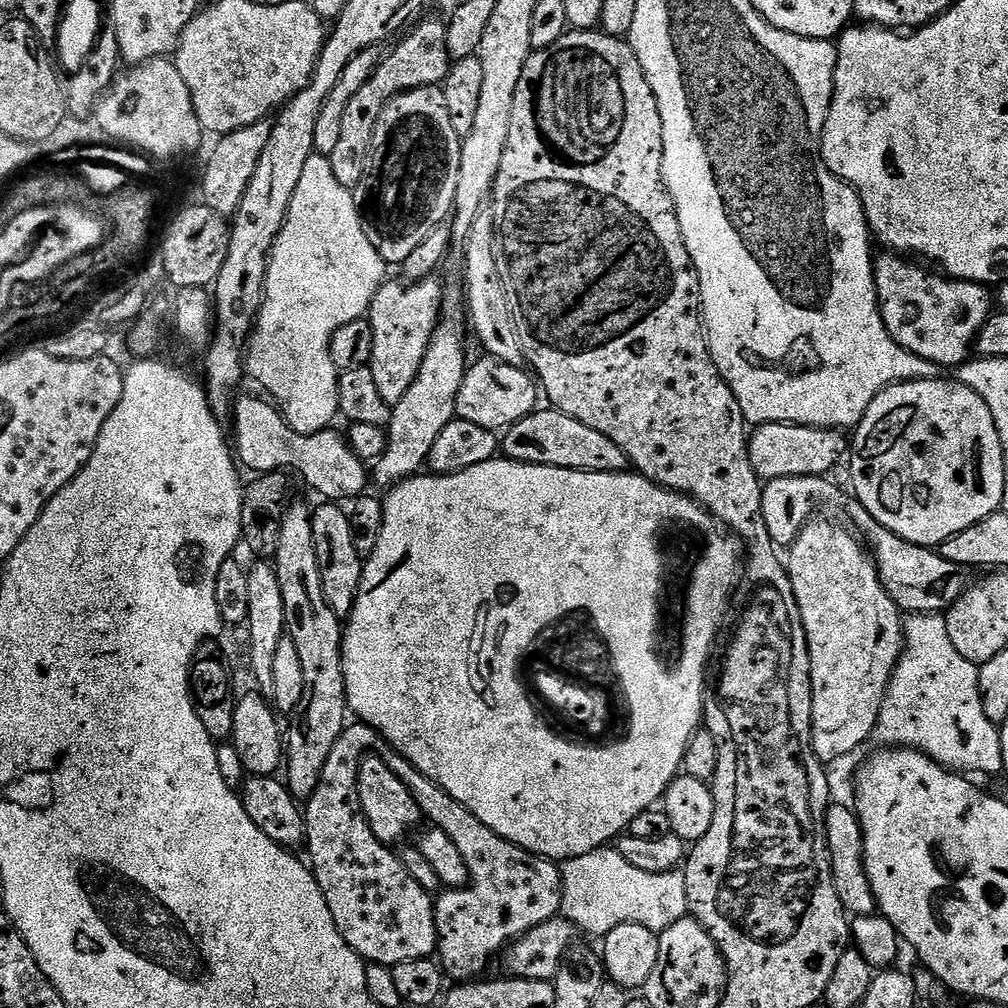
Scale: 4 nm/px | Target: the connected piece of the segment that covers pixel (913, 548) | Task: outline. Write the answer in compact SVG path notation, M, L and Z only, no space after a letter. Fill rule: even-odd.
M852 502L848 508L848 516L851 527L859 533L863 543L872 553L872 559L876 562L876 572L886 594L890 594L892 601L900 607L901 613L947 613L952 604L958 602L960 595L967 590L970 577L969 569L965 565L942 558L939 551L906 542L901 536L879 524L859 502Z

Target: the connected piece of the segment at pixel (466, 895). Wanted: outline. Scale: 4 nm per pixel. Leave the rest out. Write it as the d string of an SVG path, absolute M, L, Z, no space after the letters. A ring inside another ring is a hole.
M352 722L352 723L349 723L347 727L345 727L344 733L341 734L340 737L338 738L338 742L334 742L334 750L330 750L330 758L326 758L326 766L322 768L322 778L318 782L318 790L314 790L314 794L303 805L303 809L304 809L304 825L306 826L306 834L304 835L304 839L306 841L306 849L308 848L308 856L309 856L309 857L307 856L307 859L310 861L310 867L311 867L312 873L314 874L314 878L316 879L316 881L318 882L318 886L322 890L322 898L326 898L326 906L330 906L330 914L334 914L334 926L338 926L338 934L342 934L342 938L346 938L346 942L348 943L348 945L350 945L351 948L355 950L356 953L359 954L361 958L364 959L365 962L369 964L387 964L391 966L394 964L401 964L402 962L410 962L411 960L426 960L426 959L429 959L429 957L433 955L432 951L434 951L435 948L437 948L437 950L440 951L440 956L438 955L438 963L445 977L447 977L447 979L452 982L467 982L469 980L474 980L474 979L483 977L485 973L487 973L484 971L486 971L488 968L488 960L494 959L495 956L497 959L497 957L499 957L501 953L503 953L504 949L507 948L508 945L512 943L512 941L516 940L517 937L521 936L522 934L526 934L530 930L534 930L534 926L540 926L542 922L546 922L550 918L554 918L555 916L561 915L560 907L562 906L562 878L560 877L560 873L562 871L562 868L561 868L561 865L557 863L557 861L547 860L547 858L544 856L534 856L532 855L531 852L525 852L524 849L519 848L519 846L515 844L514 842L510 842L509 840L504 840L498 834L494 834L494 830L490 830L490 826L486 826L482 822L478 822L478 818L474 818L474 814L470 814L470 810L466 810L466 806L462 806L462 802L458 802L454 798L450 798L450 794L446 794L446 790L442 790L442 786L438 786L434 782L430 782L430 778L426 778L426 774L422 774L421 772L419 772L419 770L415 768L413 764L410 763L409 760L407 760L406 758L402 758L402 754L398 754L397 752L393 750L393 748L390 745L385 744L383 738L380 737L380 733L375 732L373 728L368 724ZM371 752L375 753L375 755L377 756L380 756L382 762L384 762L386 766L388 766L390 770L394 772L394 774L398 774L398 778L402 778L402 782L406 782L406 786L410 790L410 794L414 794L414 798L418 802L418 806L420 807L421 813L423 813L423 815L427 817L427 819L429 816L429 818L432 819L431 823L435 825L435 827L442 829L443 831L446 832L446 834L450 836L450 838L453 839L454 845L458 846L458 850L461 851L462 858L465 859L466 866L469 867L470 881L467 887L453 888L451 890L441 891L439 895L435 897L435 900L437 899L436 908L434 905L432 905L432 900L434 900L433 893L430 893L424 890L422 886L420 886L418 882L416 882L414 878L410 876L410 872L406 870L406 866L404 866L403 862L400 861L399 855L397 855L397 853L393 851L393 849L389 847L389 845L384 844L382 841L379 841L378 838L374 836L374 833L372 830L370 830L370 825L366 820L366 814L364 814L363 811L360 809L359 796L358 796L359 764L360 764L360 760L363 759L363 757L366 754L371 753Z

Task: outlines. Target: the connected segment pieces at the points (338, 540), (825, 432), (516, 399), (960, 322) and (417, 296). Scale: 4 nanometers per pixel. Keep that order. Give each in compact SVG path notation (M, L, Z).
M324 502L324 505L319 509L318 507L312 513L312 525L314 526L314 554L318 554L318 566L320 567L320 573L322 574L322 594L326 598L326 606L330 606L330 610L334 610L334 614L341 618L346 618L352 612L352 607L356 601L356 595L358 594L358 586L362 582L362 574L364 573L364 560L358 554L358 550L354 550L354 534L350 534L350 522L348 521L348 513L342 507L339 508L339 503L336 502Z
M787 422L762 424L748 437L750 466L754 466L757 476L764 482L795 476L827 477L828 471L843 458L844 451L845 456L849 451L850 440L844 436L847 435L835 428L811 428Z
M485 355L483 359L473 359L464 369L462 386L456 399L456 415L459 419L493 430L503 430L537 411L538 384L523 367L510 366L490 355Z
M885 251L883 255L875 257L874 282L882 322L890 338L894 338L898 346L910 350L910 354L918 354L918 358L926 358L926 362L934 362L942 370L959 368L973 355L976 336L994 311L993 293L983 284L975 284L969 280L954 280L915 259L905 258L895 252Z
M436 278L415 282L397 280L389 279L374 294L366 317L374 330L374 354L370 365L374 383L378 385L382 398L393 406L402 398L402 394L406 394L406 390L410 390L410 382L414 382L418 366L422 366L426 346L430 346L432 331L440 322L442 305L445 303L444 288Z

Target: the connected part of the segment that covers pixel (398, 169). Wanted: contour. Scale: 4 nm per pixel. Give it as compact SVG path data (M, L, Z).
M443 87L412 88L382 110L374 138L370 138L366 170L354 195L362 230L385 264L403 265L422 238L453 213L461 143L446 110Z

